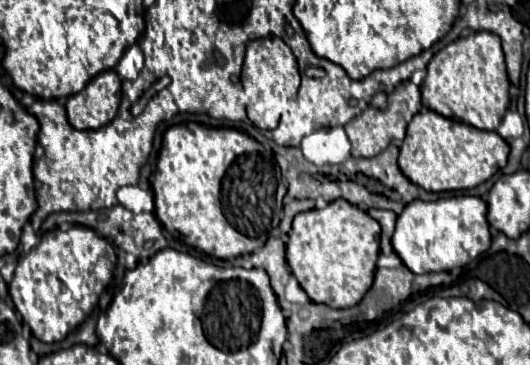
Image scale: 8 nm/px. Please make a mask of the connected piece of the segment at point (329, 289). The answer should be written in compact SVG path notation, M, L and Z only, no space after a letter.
M334 200L322 210L294 216L286 244L286 260L300 286L314 302L350 308L370 290L380 250L380 224L346 200Z

